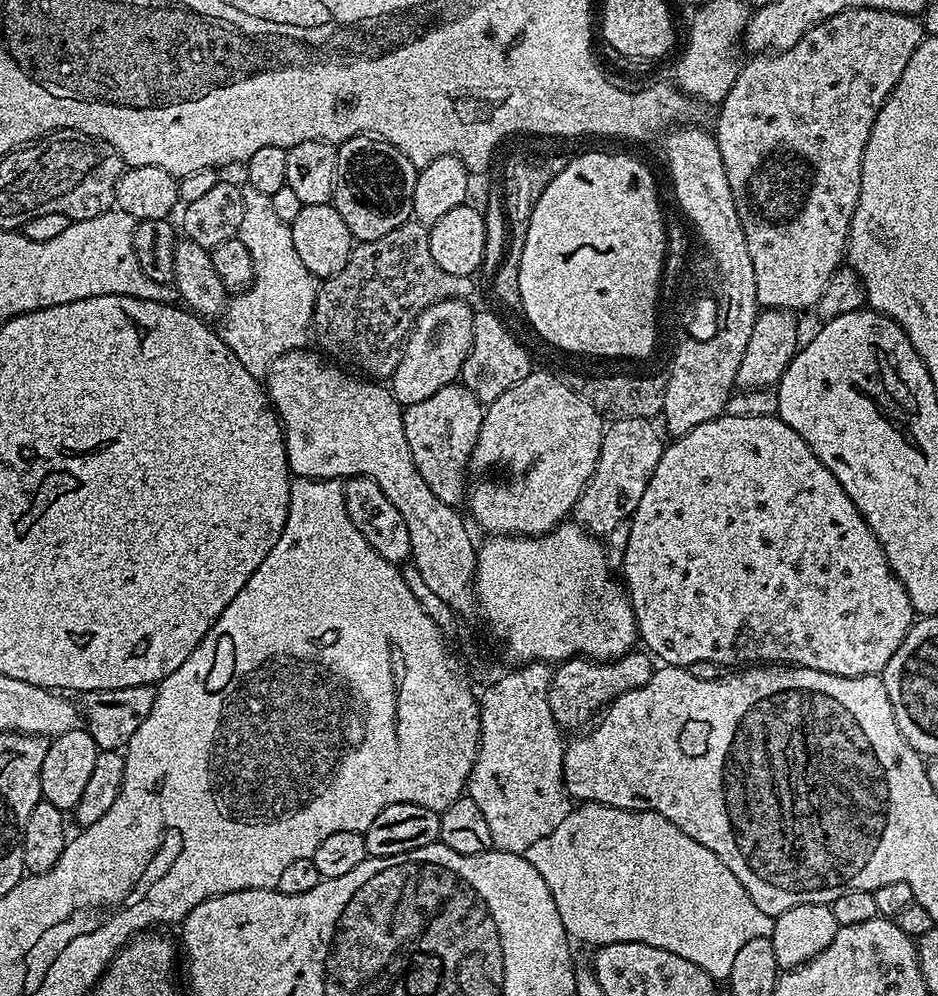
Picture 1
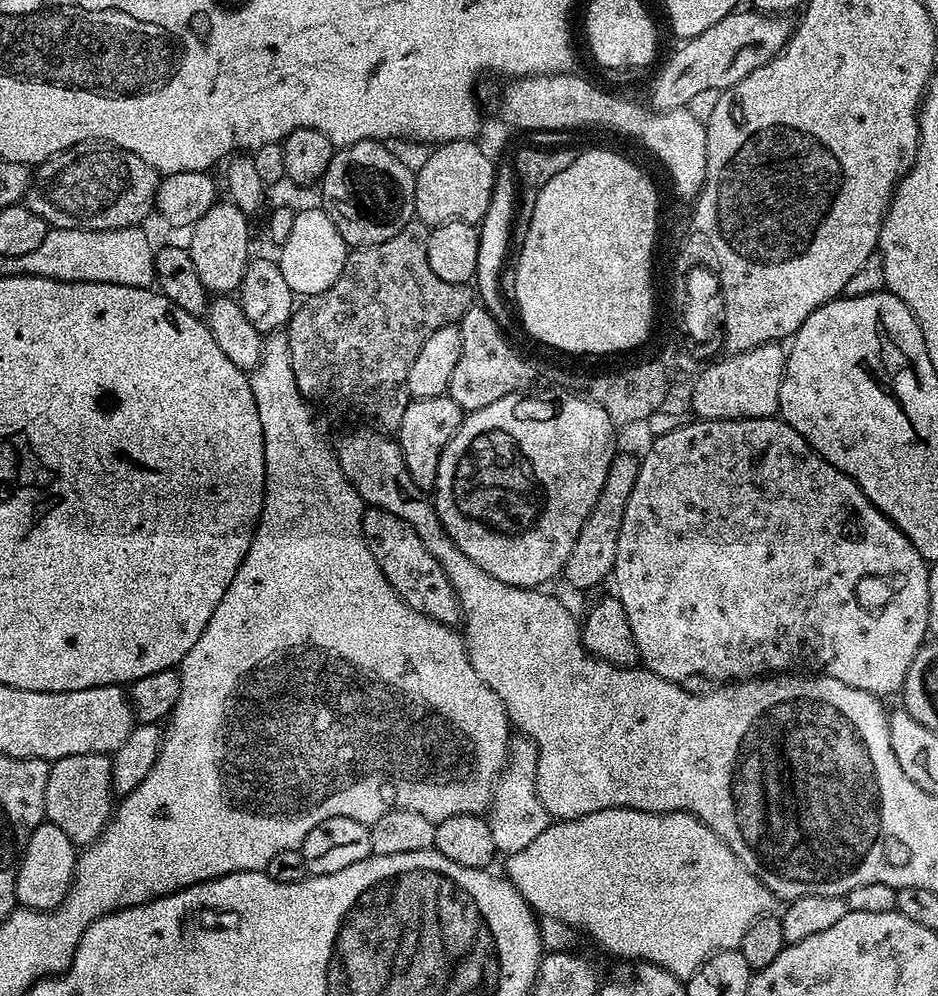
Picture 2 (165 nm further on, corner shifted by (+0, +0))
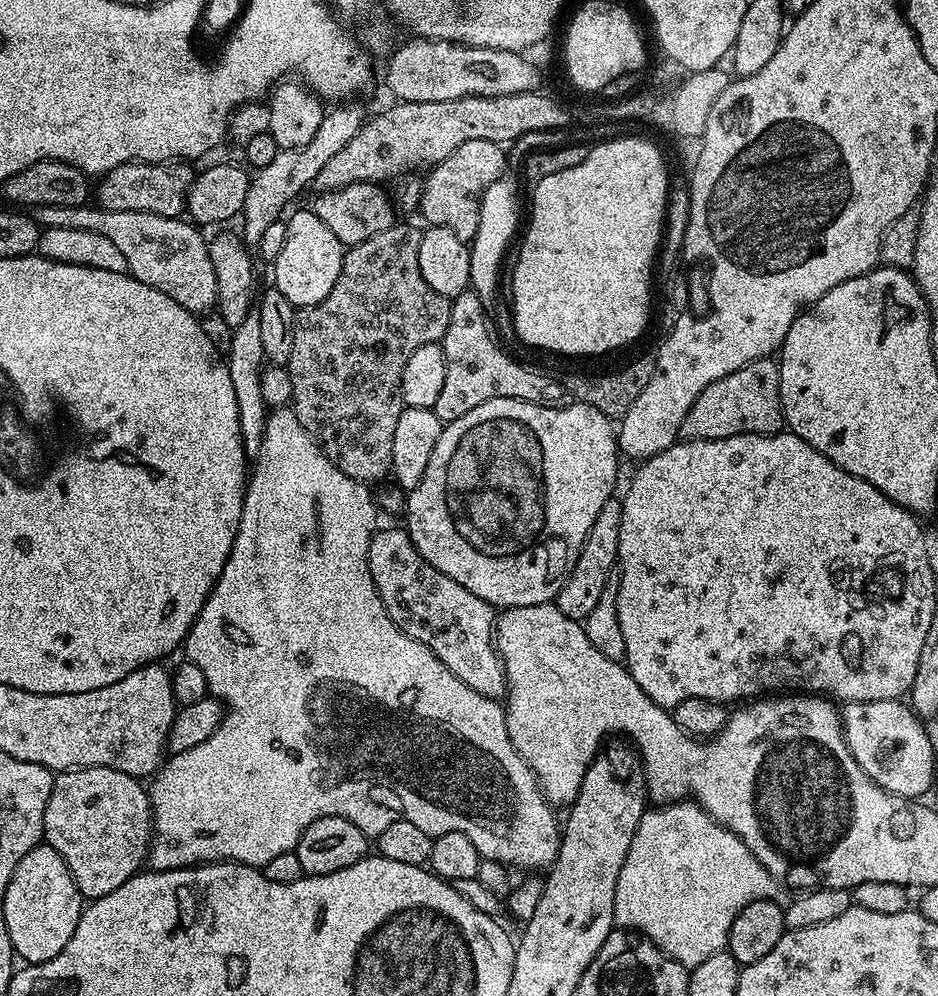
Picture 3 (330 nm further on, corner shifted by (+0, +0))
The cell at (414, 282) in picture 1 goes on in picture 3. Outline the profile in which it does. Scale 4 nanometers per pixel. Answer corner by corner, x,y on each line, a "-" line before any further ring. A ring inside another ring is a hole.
397,222
391,228
382,230
382,234
374,234
374,238
366,238
366,242
358,242
351,245
345,251
342,270
338,274
338,282
334,282
334,290
322,298
322,302
311,304
305,308
296,308
292,317
292,333
294,334
294,347
290,350
290,358
286,365
290,374
290,386
292,387
291,409
296,413
298,422
302,422
304,429
314,437
317,444
342,470
342,474
350,474
350,478
360,480
369,486
375,485
375,480
386,477
392,471
392,455
390,450
394,443
394,426
398,423
398,414
402,414
405,402
402,398
402,370
406,370
406,362
410,362
410,354
427,344
440,344
446,334
446,326
450,326
450,310
452,301
447,296
438,294
433,290
426,278
422,278
422,270
418,266
418,242
420,241
421,229
412,224

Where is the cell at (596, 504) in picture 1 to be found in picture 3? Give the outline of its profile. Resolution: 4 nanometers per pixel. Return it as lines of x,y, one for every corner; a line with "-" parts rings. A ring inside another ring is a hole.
616,498
608,500
606,506
602,506
602,510
598,510
598,518
594,518
594,526
590,526
590,530
586,534
586,542
578,554
578,562
574,566
574,570
570,570
562,590
558,590
554,601
558,610
562,610
562,614
566,614
566,618
584,621
590,614
590,610
594,610
594,605
597,604
602,590
606,590
606,578
610,578
610,570
617,567
618,564
616,559
618,526
622,526
623,513
621,501

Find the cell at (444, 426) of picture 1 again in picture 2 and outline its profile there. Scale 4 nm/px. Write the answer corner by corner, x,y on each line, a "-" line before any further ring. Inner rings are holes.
446,394
421,400
409,399
406,414
402,414
402,422
396,429
394,438
400,444
406,470
410,470
410,478
414,478
414,486
418,486
423,492
431,493
435,489
442,450
446,450
450,438
454,438
465,415
458,402
451,400

